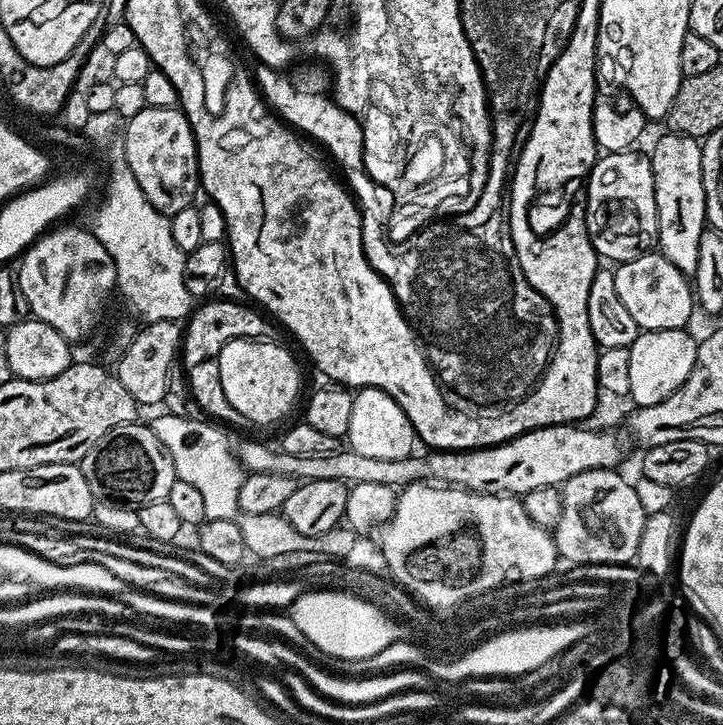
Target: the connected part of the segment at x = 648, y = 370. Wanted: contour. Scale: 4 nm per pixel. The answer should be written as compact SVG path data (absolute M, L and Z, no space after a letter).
M684 328L654 330L653 332L641 331L638 339L628 348L630 354L628 396L630 400L633 400L636 408L654 406L670 398L670 394L674 394L674 390L678 390L678 386L682 386L682 382L690 378L690 370L694 370L696 361L697 343L697 337L692 337Z

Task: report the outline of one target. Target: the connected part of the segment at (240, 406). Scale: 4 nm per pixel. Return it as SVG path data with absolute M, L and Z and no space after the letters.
M231 340L218 357L222 370L222 390L238 414L246 414L253 426L272 424L292 408L300 392L300 368L280 345L267 340Z

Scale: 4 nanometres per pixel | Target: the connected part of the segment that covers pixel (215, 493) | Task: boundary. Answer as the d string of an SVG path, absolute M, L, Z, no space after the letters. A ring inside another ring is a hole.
M161 415L150 420L150 426L154 434L158 434L158 442L162 442L162 446L170 454L170 462L174 462L176 479L190 482L190 486L195 486L202 493L207 519L235 521L241 515L238 490L242 490L246 469L234 451L234 444L232 448L228 441L229 433L204 418L192 420L191 415Z

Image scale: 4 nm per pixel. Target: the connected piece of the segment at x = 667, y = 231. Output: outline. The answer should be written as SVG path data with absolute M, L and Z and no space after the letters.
M669 131L668 136L664 136L650 151L652 162L652 173L654 174L654 198L656 199L656 209L660 217L658 218L658 230L660 238L658 241L658 251L661 256L666 257L678 270L685 274L695 273L698 266L698 242L702 239L702 234L706 229L706 194L704 193L704 179L702 178L702 144L697 137L683 136L680 132Z

